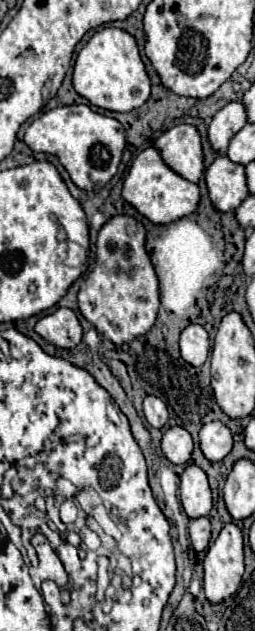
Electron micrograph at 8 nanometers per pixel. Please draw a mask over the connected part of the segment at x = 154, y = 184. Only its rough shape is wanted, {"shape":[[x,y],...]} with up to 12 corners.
{"shape":[[154,147],[132,161],[122,199],[150,223],[196,211],[200,189]]}

